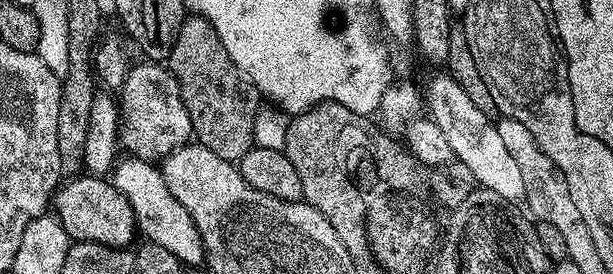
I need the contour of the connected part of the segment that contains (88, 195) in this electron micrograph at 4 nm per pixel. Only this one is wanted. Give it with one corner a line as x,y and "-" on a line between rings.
90,174
67,179
52,197
52,212
70,235
71,241
91,240
115,246
135,243
136,225
132,210
109,179
95,178

